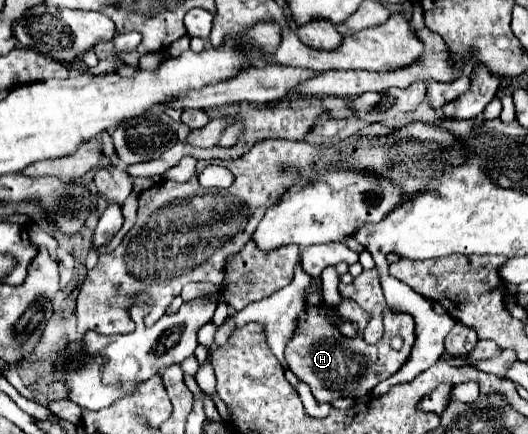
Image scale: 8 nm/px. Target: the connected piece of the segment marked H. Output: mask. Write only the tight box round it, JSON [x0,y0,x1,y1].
[286,299,414,403]

